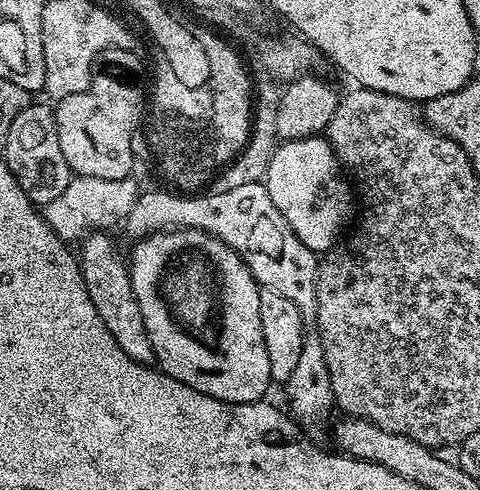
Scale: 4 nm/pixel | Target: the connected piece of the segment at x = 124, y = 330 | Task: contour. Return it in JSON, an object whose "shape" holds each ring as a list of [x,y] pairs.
{"shape":[[[94,231],[84,236],[79,244],[78,258],[86,293],[94,309],[98,309],[98,317],[102,317],[106,329],[110,329],[110,337],[118,341],[118,349],[122,349],[122,353],[134,361],[151,364],[156,354],[150,345],[150,333],[146,333],[146,321],[142,321],[142,309],[138,309],[138,297],[134,297],[132,273],[125,256],[124,259],[120,256],[115,241],[108,235],[111,234]]]}

